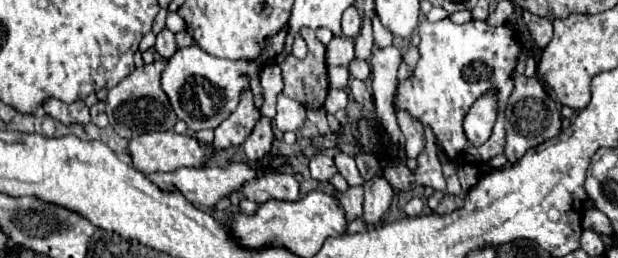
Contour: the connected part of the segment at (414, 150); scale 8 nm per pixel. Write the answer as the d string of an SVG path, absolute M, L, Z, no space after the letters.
M398 110L396 118L398 118L402 134L406 136L406 142L404 142L406 158L416 160L424 152L424 128L420 122L414 122L406 112Z

